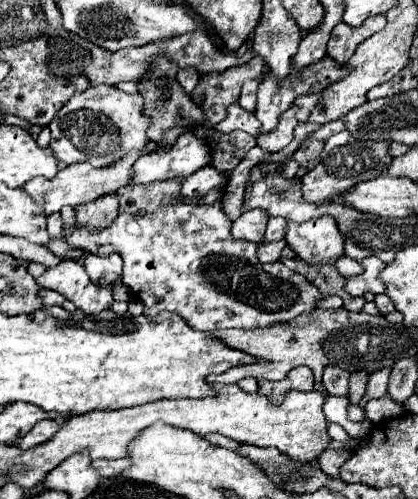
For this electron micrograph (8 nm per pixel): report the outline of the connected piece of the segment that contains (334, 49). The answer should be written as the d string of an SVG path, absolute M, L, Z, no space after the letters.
M371 16L367 18L361 26L347 26L345 22L339 22L333 30L331 30L331 38L327 42L327 54L331 58L335 58L335 62L343 64L347 62L347 58L353 56L355 48L369 36L373 36L375 32L379 32L385 26L387 18L385 16Z

